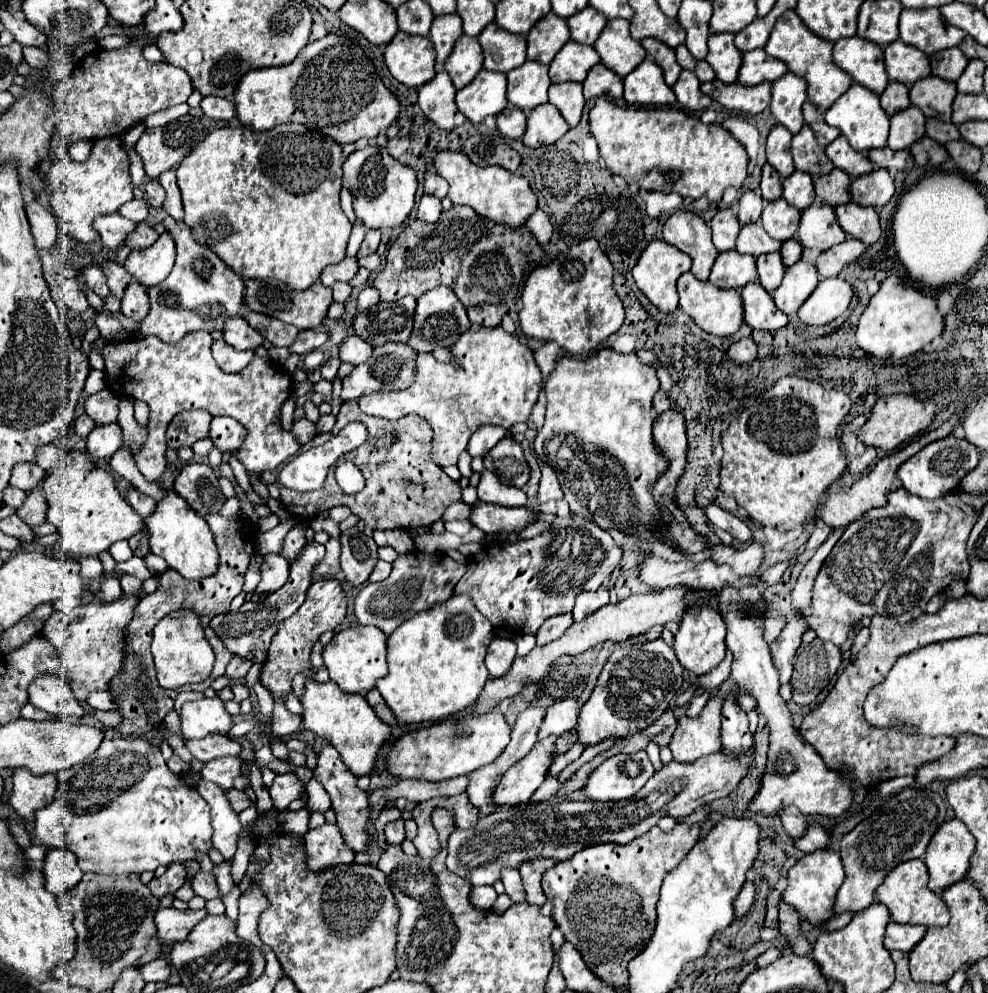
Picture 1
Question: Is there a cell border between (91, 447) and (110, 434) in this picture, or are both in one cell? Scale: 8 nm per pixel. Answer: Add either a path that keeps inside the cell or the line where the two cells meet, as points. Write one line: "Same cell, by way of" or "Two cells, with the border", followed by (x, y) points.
Same cell, by way of (102, 444)

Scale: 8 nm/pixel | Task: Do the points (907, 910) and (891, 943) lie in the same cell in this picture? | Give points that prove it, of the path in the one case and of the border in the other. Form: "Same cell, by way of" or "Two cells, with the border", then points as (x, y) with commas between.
Two cells, with the border (891, 921), (900, 924), (924, 925), (928, 928)

